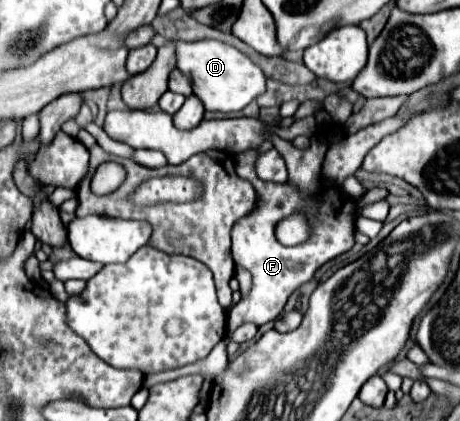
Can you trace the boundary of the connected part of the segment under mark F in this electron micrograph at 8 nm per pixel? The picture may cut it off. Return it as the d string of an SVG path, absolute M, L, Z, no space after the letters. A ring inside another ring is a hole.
M251 149L245 153L237 155L237 175L245 181L249 181L257 195L261 197L259 207L247 215L245 219L237 221L233 227L233 261L237 267L243 267L251 273L253 277L253 285L251 291L229 309L229 319L227 319L227 329L235 331L239 325L251 321L255 325L263 325L269 321L275 321L279 317L279 313L283 311L289 295L301 287L303 283L307 283L313 273L327 263L329 259L349 251L353 247L353 223L355 223L355 199L347 197L343 191L339 189L323 189L315 201L313 207L309 207L309 201L289 183L269 183L269 181L261 181L255 171L253 171L253 163L257 157L258 151ZM297 209L309 209L311 213L315 213L315 223L313 223L313 233L309 237L309 241L295 245L295 247L285 247L275 243L275 225L291 215Z

